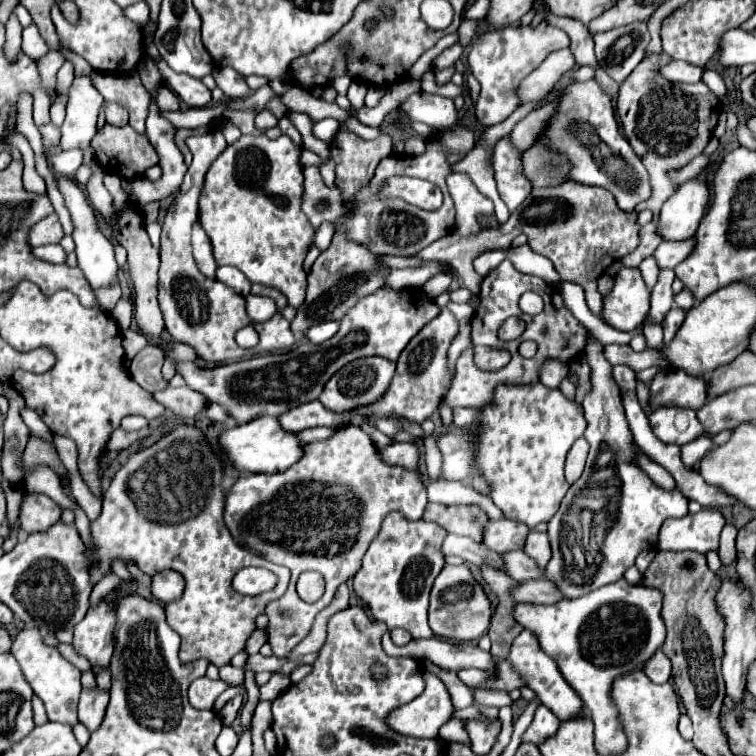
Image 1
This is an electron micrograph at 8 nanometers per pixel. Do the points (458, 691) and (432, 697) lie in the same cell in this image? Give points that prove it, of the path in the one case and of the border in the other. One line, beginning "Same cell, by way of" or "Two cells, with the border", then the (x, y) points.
Two cells, with the border (424, 669), (433, 671), (448, 688), (454, 709)

